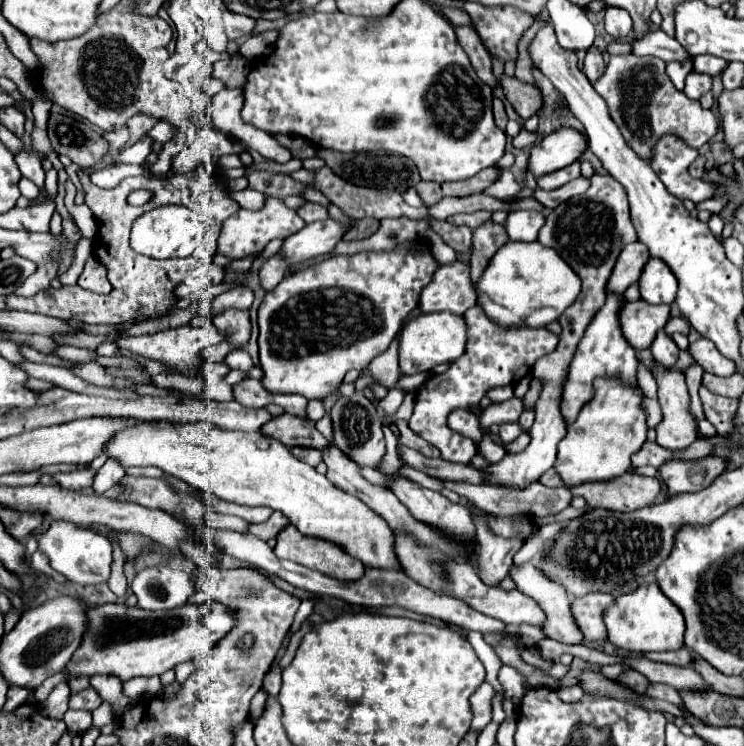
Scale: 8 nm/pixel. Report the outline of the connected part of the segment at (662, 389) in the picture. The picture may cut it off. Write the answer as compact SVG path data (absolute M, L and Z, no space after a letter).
M661 363L651 365L651 373L659 385L659 405L663 419L657 431L657 443L671 451L681 451L697 439L697 423L687 411L689 393L685 385L685 373L663 367Z

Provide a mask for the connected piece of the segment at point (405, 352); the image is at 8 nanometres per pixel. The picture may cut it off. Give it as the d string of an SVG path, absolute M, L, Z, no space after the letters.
M429 313L413 317L397 335L399 341L399 367L403 375L417 375L431 371L441 363L455 361L465 351L465 321L453 313Z

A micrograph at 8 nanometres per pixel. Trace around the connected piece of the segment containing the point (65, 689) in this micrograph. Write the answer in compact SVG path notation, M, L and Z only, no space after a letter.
M67 683L55 685L49 697L39 705L39 711L43 711L43 715L47 715L49 719L63 719L65 711L69 709L69 695L71 691Z

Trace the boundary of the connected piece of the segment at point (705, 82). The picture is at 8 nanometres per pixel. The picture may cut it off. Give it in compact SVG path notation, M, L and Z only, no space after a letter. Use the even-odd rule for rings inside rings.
M691 72L685 80L683 92L689 99L699 99L701 95L705 95L712 88L712 78L705 74ZM695 89L695 91L691 91Z

